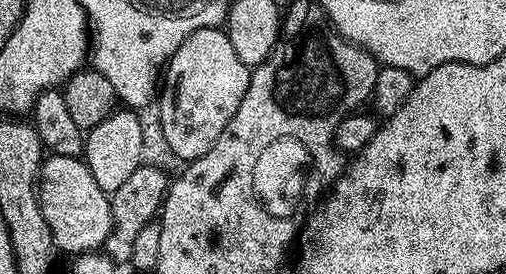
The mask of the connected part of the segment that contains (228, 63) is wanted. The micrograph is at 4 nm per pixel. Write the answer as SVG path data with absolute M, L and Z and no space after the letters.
M209 28L207 30L199 30L198 32L194 32L186 40L182 40L178 52L174 52L174 56L169 58L163 67L162 89L158 94L158 106L160 102L160 134L164 137L165 144L172 149L174 157L181 158L181 163L187 164L198 160L202 156L206 156L206 152L210 152L214 140L218 140L218 136L222 136L222 128L226 128L226 124L230 124L230 116L234 116L234 112L238 112L238 104L242 104L242 96L246 96L246 88L250 88L251 75L252 70L246 64L242 64L242 60L238 60L238 52L234 52L234 44L230 44L228 35L223 29Z

